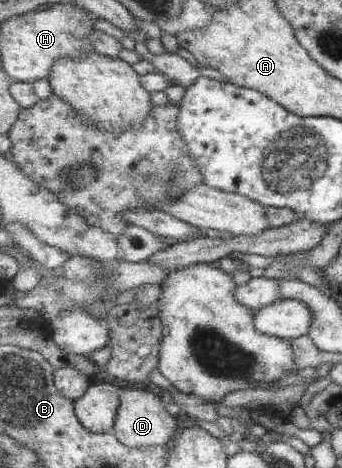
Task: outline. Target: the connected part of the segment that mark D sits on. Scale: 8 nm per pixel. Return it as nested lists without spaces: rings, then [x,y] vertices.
[[[129,385],[121,388],[121,404],[112,430],[122,445],[130,449],[142,449],[142,447],[162,447],[172,439],[174,432],[181,427],[176,416],[170,415],[160,397],[151,390]]]

